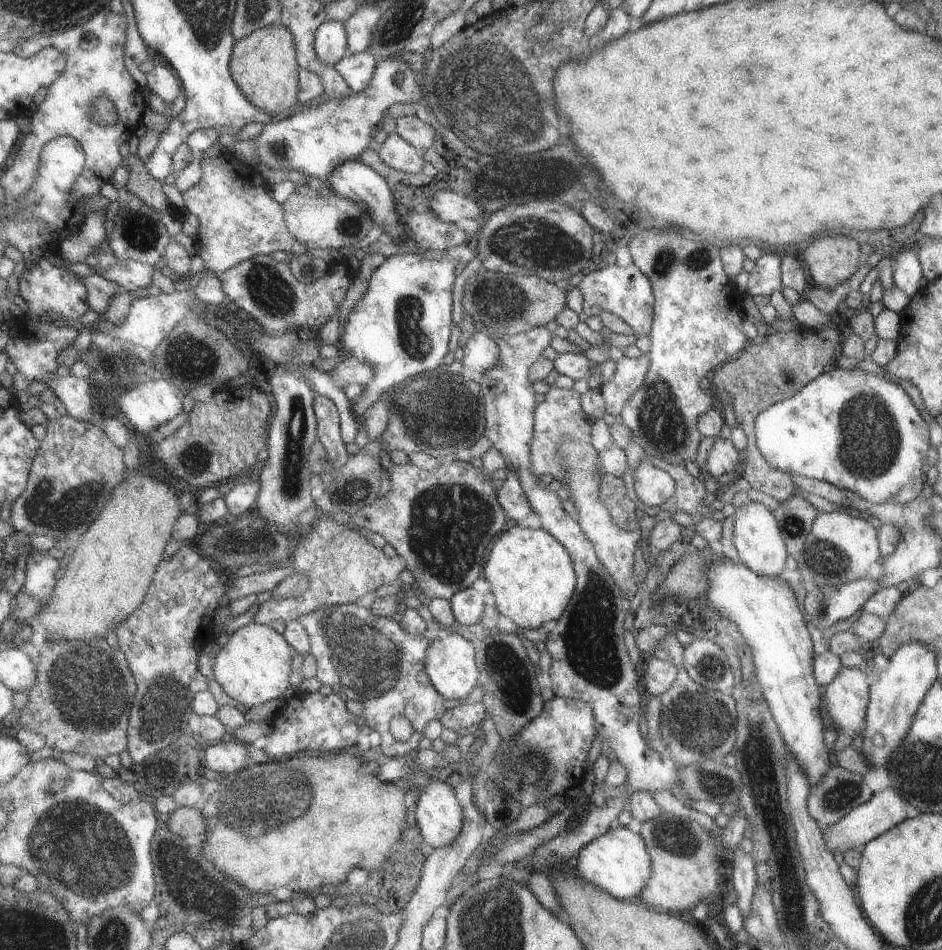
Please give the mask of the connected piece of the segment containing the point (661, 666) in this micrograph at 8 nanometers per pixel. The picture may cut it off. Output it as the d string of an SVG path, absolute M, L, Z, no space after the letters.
M655 658L645 660L647 668L641 672L643 677L640 679L642 693L658 696L671 686L678 671L671 661Z

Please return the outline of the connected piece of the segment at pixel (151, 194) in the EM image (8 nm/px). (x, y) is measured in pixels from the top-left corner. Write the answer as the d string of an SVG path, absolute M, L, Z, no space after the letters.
M133 146L131 153L125 156L123 164L131 168L126 190L129 193L137 194L141 200L144 200L155 210L159 212L165 210L167 202L165 202L166 196L163 193L163 183L149 174L146 164L137 158L135 146Z

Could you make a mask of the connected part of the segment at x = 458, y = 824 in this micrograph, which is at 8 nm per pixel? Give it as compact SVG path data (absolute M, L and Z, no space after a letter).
M437 778L433 784L429 784L427 780L427 784L421 786L419 792L415 814L424 844L431 846L433 850L451 846L461 836L465 824L463 807L455 796L455 790L447 782L441 782Z

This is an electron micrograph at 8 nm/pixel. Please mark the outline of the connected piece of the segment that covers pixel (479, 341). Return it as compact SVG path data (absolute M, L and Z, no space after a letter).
M474 330L464 346L462 376L479 383L483 374L497 362L497 346L484 331Z

